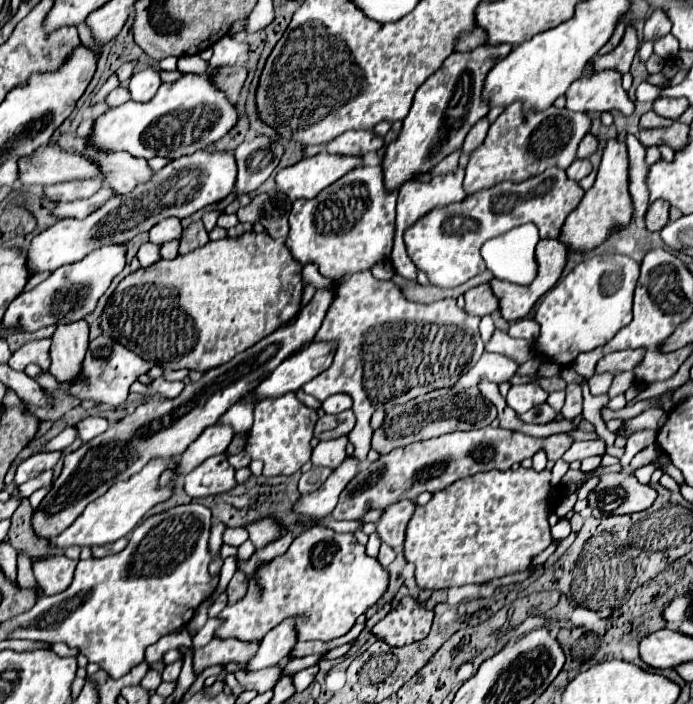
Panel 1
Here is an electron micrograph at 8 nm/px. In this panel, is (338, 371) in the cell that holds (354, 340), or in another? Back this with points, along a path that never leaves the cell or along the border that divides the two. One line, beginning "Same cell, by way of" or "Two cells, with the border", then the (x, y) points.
Same cell, by way of (340, 361)

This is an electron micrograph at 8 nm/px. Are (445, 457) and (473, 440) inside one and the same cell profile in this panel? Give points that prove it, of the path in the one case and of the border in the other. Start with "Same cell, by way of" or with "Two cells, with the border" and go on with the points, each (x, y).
Same cell, by way of (459, 450)

